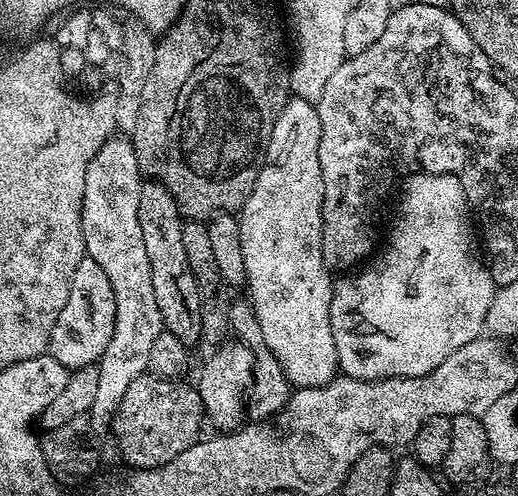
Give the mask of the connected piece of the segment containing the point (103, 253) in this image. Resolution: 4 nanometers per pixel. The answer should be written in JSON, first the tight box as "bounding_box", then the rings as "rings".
{"bounding_box":[82,138,164,433],"rings":[[[118,138],[106,140],[84,173],[82,228],[86,253],[96,265],[100,265],[100,269],[104,269],[112,284],[112,293],[116,293],[116,325],[108,349],[104,349],[96,364],[100,385],[88,412],[98,433],[113,424],[116,409],[124,399],[124,393],[128,393],[128,385],[132,385],[136,377],[147,374],[148,352],[164,329],[160,307],[156,305],[156,293],[152,293],[152,269],[144,249],[144,233],[138,216],[144,176],[138,168],[133,142],[129,138]]]}

